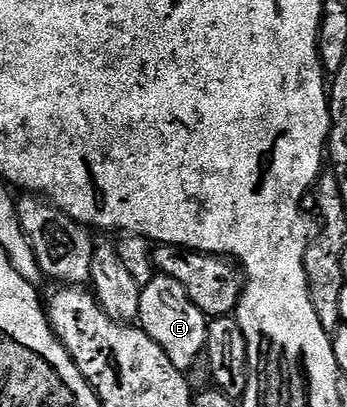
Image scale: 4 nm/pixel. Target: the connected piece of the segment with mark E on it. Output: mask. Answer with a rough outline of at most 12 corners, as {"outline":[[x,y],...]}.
{"outline":[[160,273],[137,319],[175,369],[188,372],[209,337],[207,316]]}

